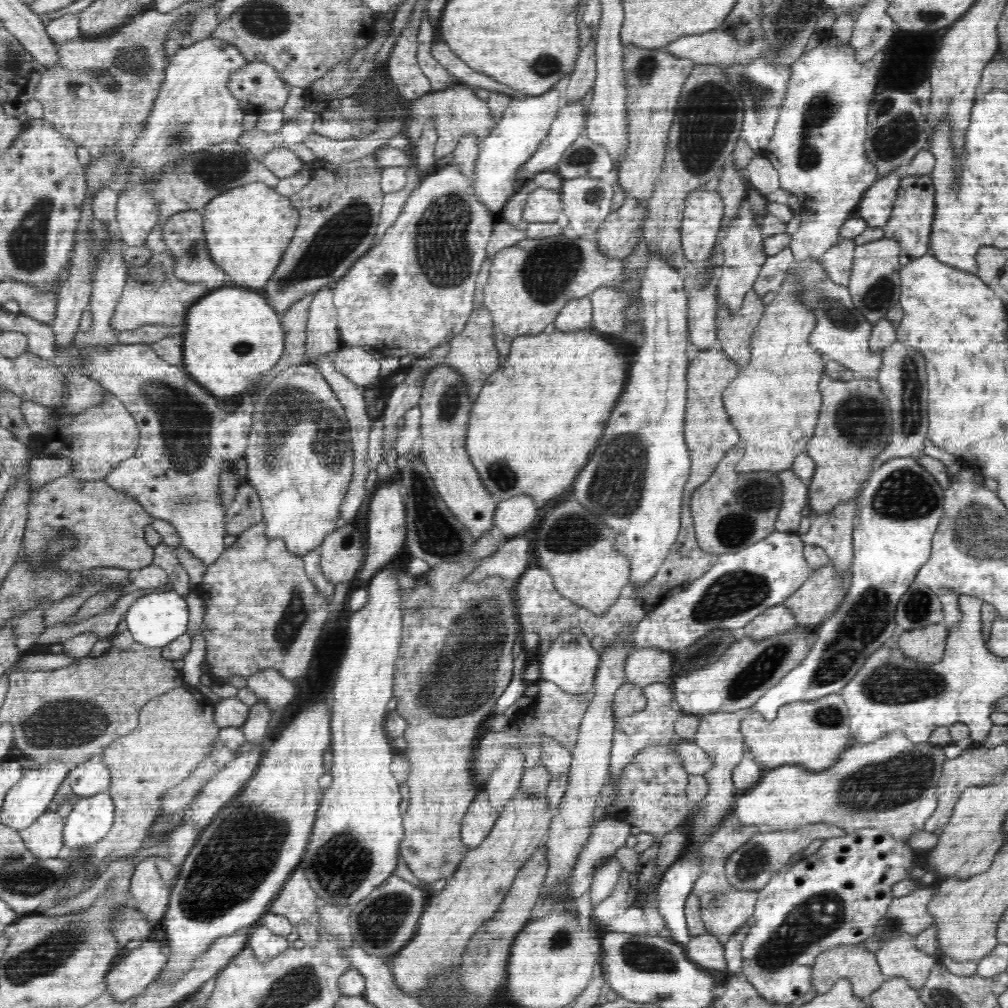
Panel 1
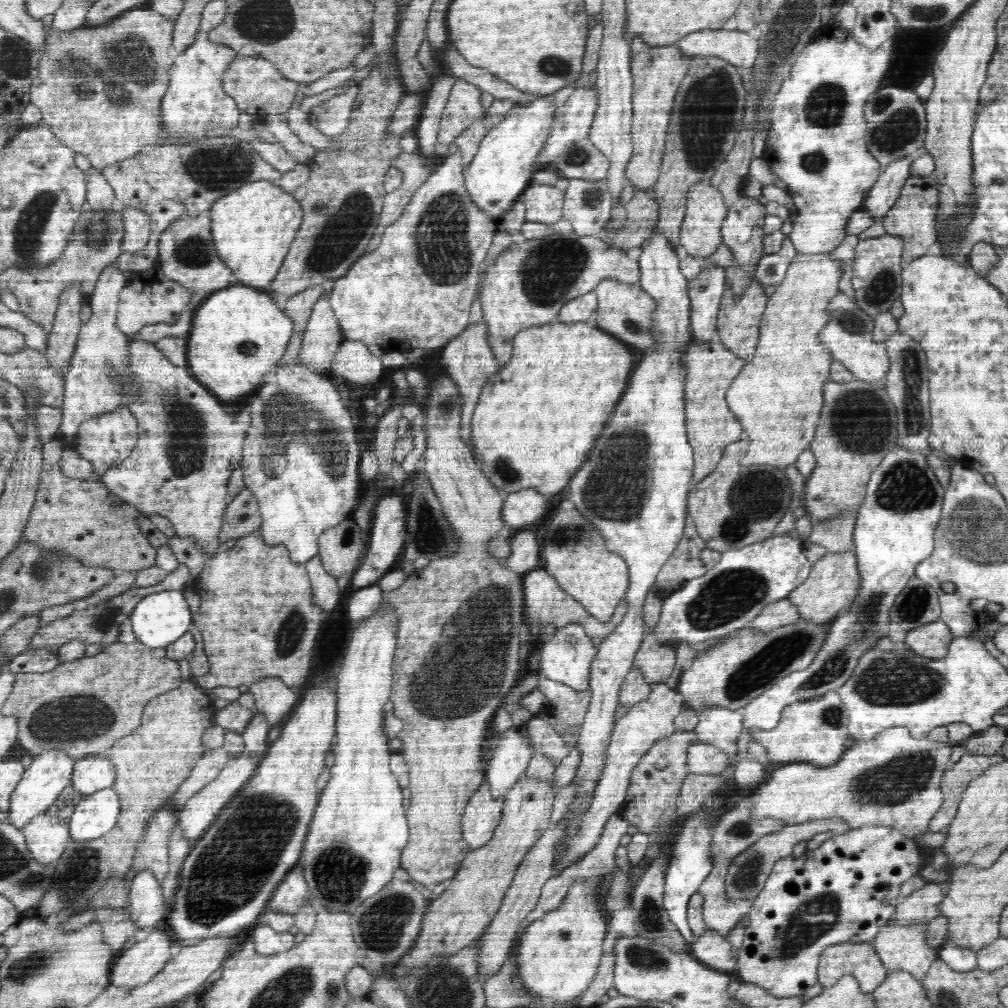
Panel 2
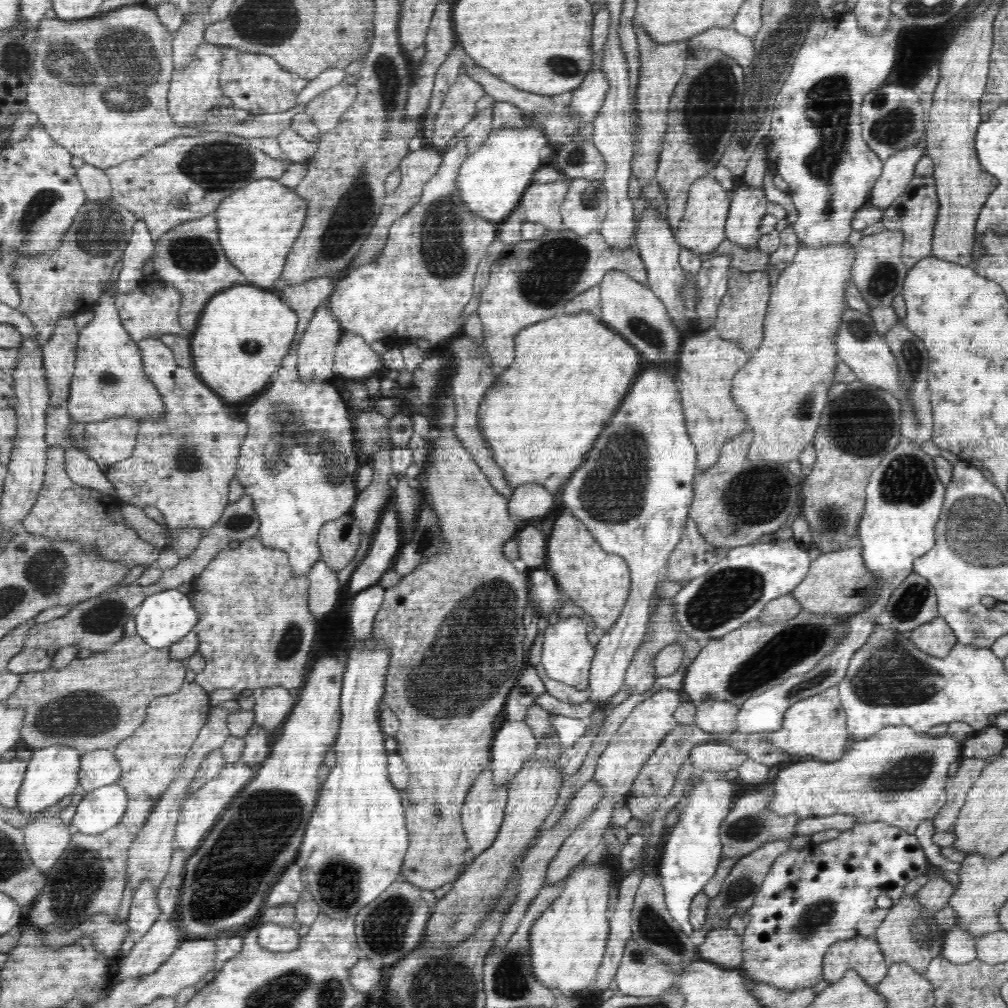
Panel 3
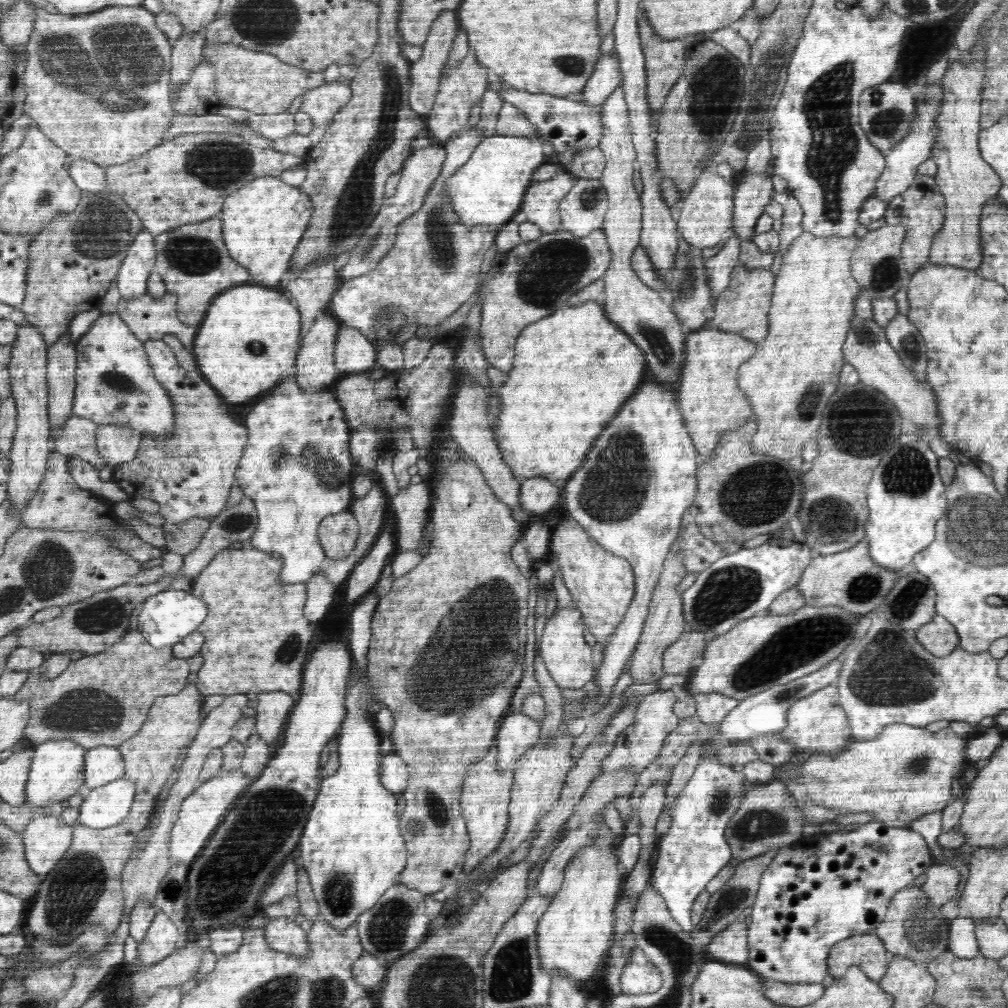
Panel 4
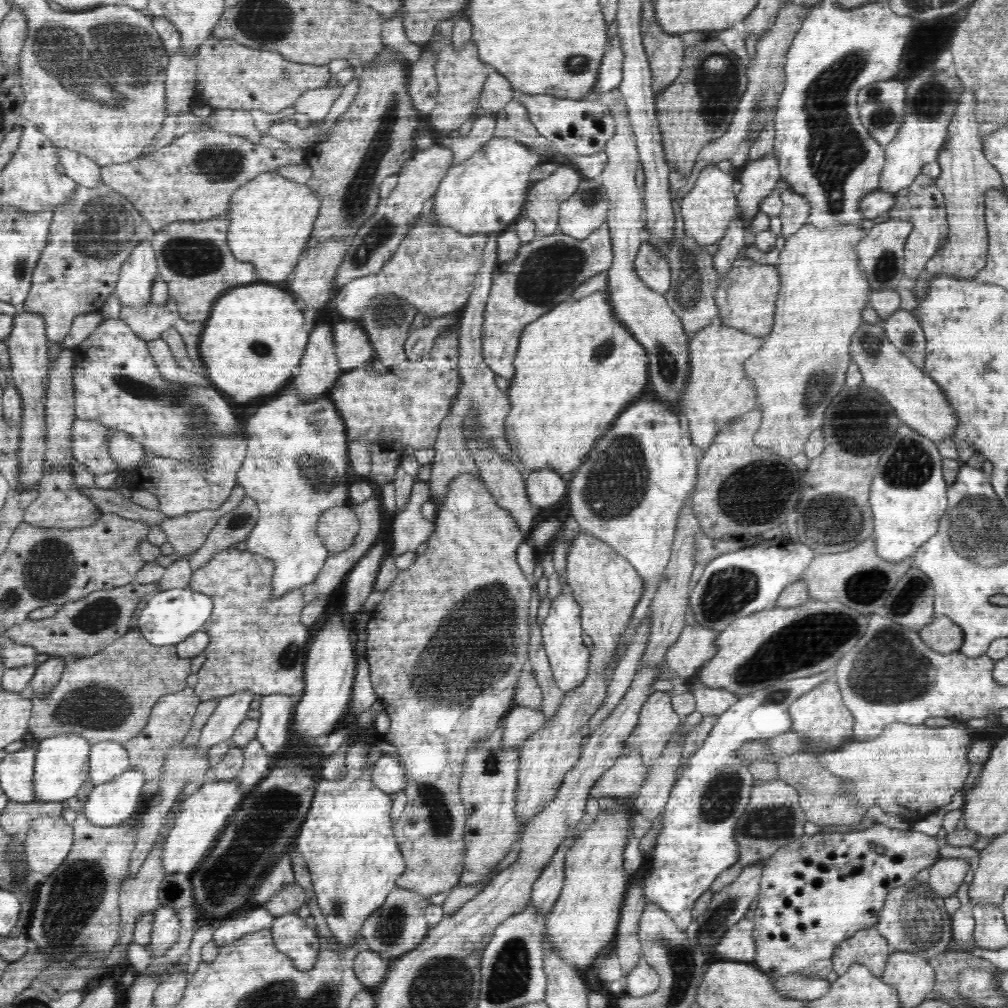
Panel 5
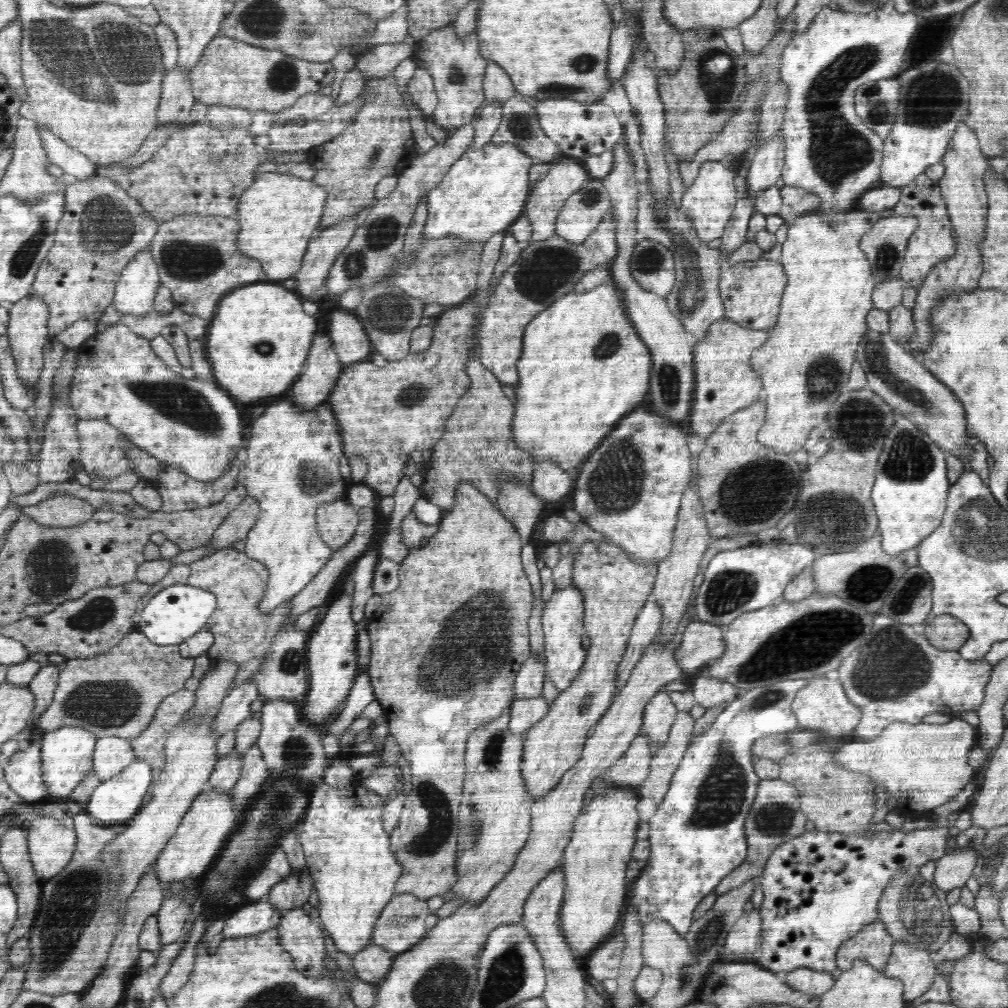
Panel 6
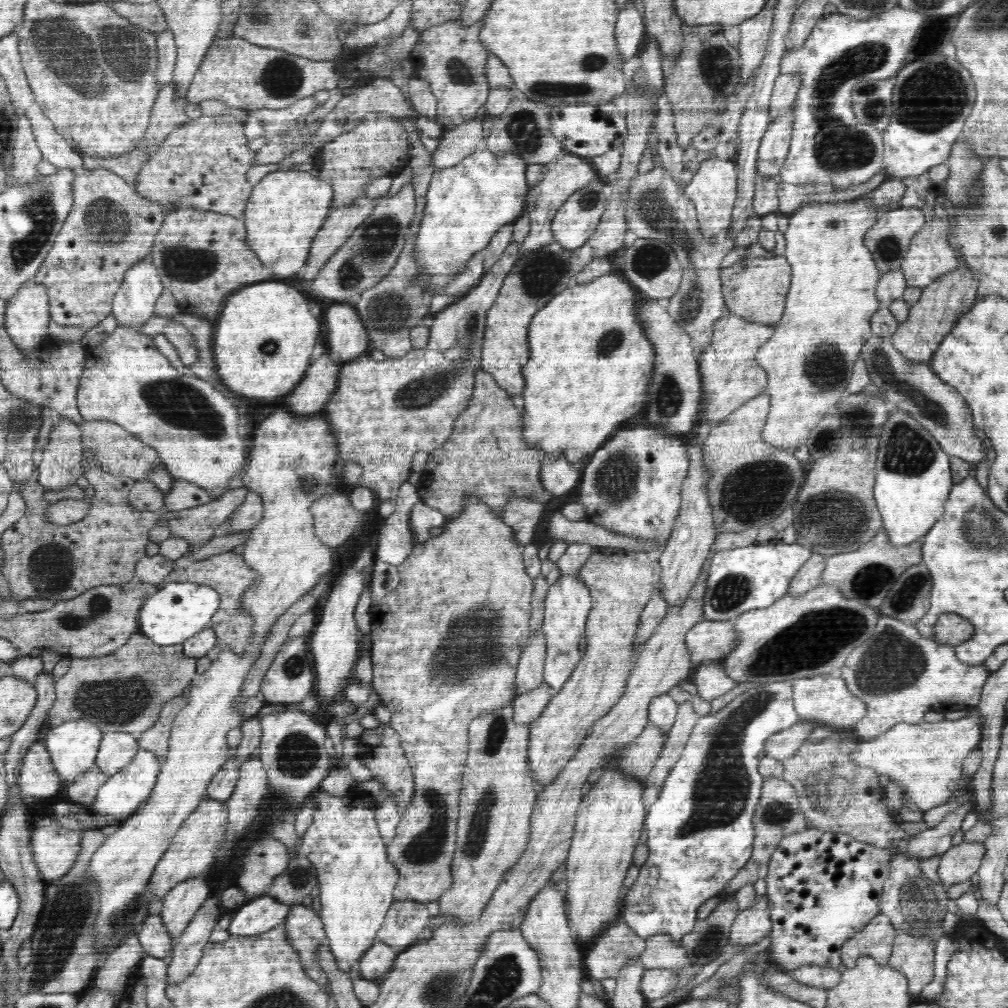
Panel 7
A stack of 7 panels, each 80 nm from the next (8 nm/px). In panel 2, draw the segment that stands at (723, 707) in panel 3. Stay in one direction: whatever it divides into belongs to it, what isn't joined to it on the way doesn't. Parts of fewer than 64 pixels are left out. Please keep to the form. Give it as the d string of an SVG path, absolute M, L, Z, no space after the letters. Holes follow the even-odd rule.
M712 706L702 709L698 718L698 724L694 730L697 740L702 744L721 748L721 751L727 754L727 758L733 764L737 764L740 756L736 740L744 730L744 709L728 710L721 706Z

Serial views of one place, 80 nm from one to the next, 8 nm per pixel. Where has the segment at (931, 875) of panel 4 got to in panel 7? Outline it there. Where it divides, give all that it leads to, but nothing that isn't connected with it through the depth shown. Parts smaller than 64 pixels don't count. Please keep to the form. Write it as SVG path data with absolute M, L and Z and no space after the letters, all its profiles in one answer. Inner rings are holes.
M963 842L940 856L937 870L939 884L946 888L964 882L980 868L987 847L982 842Z

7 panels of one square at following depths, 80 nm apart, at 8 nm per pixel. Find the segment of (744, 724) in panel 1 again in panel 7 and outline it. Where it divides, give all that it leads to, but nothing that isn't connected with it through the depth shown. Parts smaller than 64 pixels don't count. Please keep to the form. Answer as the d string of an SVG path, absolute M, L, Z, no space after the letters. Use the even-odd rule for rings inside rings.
M820 674L812 678L799 678L792 682L792 688L793 705L800 721L811 720L818 726L831 726L838 731L851 730L867 709L866 703L848 690L847 682L842 677Z

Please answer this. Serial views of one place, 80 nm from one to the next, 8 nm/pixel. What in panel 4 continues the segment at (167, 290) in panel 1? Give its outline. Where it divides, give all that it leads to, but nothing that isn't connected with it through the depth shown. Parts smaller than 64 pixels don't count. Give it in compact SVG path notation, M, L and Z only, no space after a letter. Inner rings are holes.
M167 292L162 298L146 294L134 301L121 298L117 314L143 343L148 339L160 340L165 334L175 334L190 352L193 350L197 328L180 322L177 317L177 297L172 293Z

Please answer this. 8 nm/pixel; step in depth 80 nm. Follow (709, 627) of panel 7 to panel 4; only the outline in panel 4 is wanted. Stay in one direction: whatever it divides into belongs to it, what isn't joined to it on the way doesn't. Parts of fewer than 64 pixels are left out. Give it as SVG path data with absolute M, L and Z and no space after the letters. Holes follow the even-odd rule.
M699 631L684 632L677 642L664 651L663 671L666 676L687 676L696 668L708 643L707 636Z

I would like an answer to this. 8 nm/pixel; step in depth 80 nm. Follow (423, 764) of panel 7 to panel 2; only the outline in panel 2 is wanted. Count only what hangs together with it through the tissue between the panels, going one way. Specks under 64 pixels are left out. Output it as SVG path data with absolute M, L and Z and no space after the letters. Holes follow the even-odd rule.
M443 370L437 377L431 380L428 387L428 395L426 402L421 404L422 409L425 412L425 434L426 434L426 451L423 453L421 466L426 474L426 478L430 481L436 497L442 506L445 516L448 518L448 522L452 528L454 528L455 534L461 539L461 549L454 554L454 556L446 556L446 558L439 558L435 561L430 561L430 564L422 570L414 571L412 574L406 576L402 585L396 587L391 591L384 591L384 607L392 605L393 612L396 612L396 633L397 633L397 648L394 654L393 666L392 666L392 686L389 694L389 700L393 702L393 713L396 718L399 718L403 722L403 728L398 733L398 738L403 743L401 754L404 755L405 761L408 762L408 768L410 770L409 786L410 788L410 806L406 808L406 818L408 818L409 837L407 845L403 848L401 854L401 867L408 872L410 878L416 880L420 884L423 884L429 888L439 882L445 881L446 883L451 878L455 877L456 871L459 869L459 865L467 856L467 853L471 848L464 842L462 828L460 828L460 820L462 820L462 814L464 814L464 806L468 804L468 798L480 788L480 782L484 782L484 764L482 764L482 742L486 740L486 730L492 730L492 726L486 726L486 722L490 722L494 718L494 712L498 710L502 698L504 698L510 688L517 684L518 672L520 670L520 664L518 664L518 650L521 646L518 646L518 638L520 638L520 628L522 628L522 613L525 612L524 606L524 595L523 595L523 584L524 578L518 574L514 574L514 571L510 572L508 567L504 567L504 560L502 558L496 558L490 556L486 551L486 546L490 540L494 540L496 536L502 536L503 531L511 536L514 532L512 528L508 528L507 523L504 522L503 518L503 506L505 502L505 495L499 490L496 490L495 486L487 479L487 475L480 470L480 467L475 463L473 454L468 448L468 445L464 442L464 439L460 436L460 414L461 414L461 398L460 391L456 388L456 384L452 380L452 377Z

